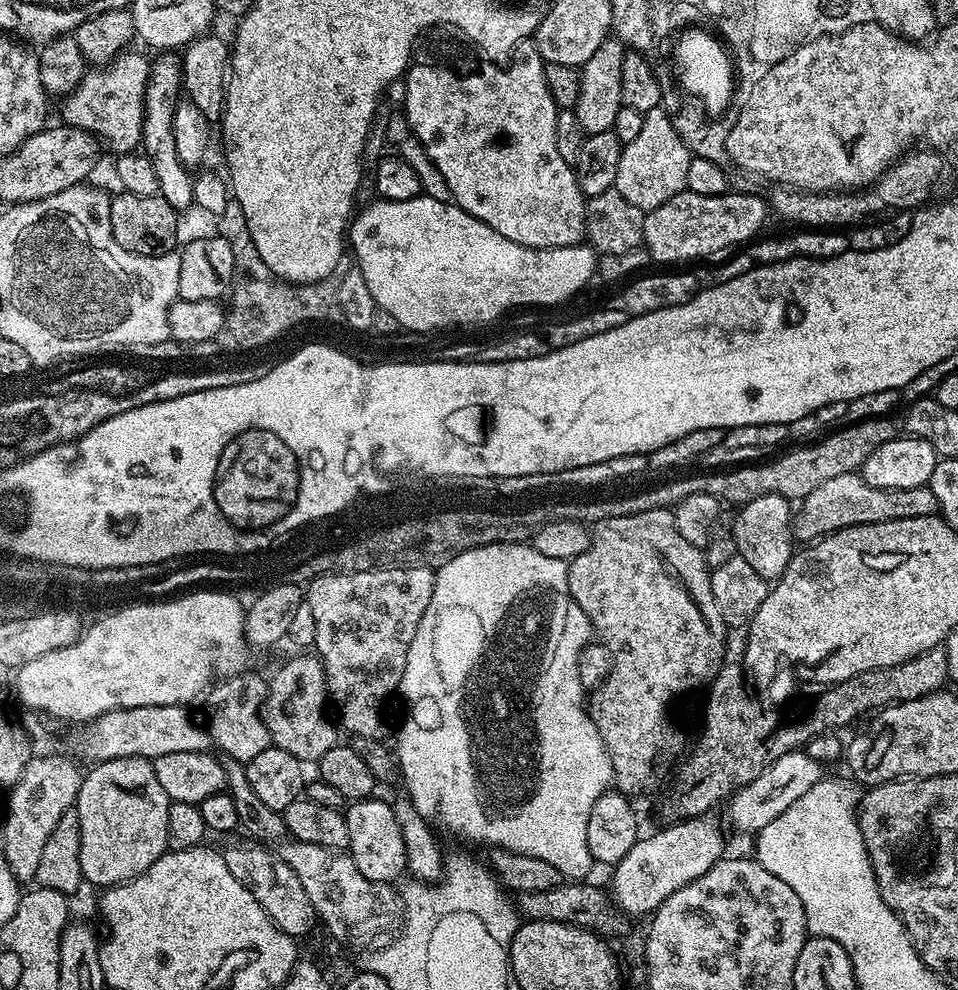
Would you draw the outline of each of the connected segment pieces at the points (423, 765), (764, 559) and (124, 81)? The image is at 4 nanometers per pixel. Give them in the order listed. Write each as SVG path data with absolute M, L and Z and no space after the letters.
M521 543L484 545L466 550L435 569L434 594L408 647L406 670L398 689L398 696L404 699L408 707L408 717L396 736L394 755L398 761L399 775L402 780L404 776L404 784L408 787L407 799L425 818L436 819L450 831L477 840L480 844L542 858L542 862L550 862L550 866L558 869L561 877L580 882L594 868L590 846L586 846L586 822L590 818L590 806L594 806L596 799L613 787L614 781L612 760L598 734L598 726L594 726L592 715L586 707L586 685L579 681L579 656L593 643L594 633L582 606L578 606L568 592L568 566L567 560L546 558L546 554L538 554L531 543Z
M766 494L762 498L754 498L754 502L746 502L739 505L738 511L735 513L732 522L732 536L736 544L736 551L739 555L746 558L746 562L750 562L750 566L754 566L754 570L758 570L758 574L762 574L762 578L769 582L775 582L780 579L780 575L786 570L786 566L792 561L794 555L794 508L786 498L782 498L778 494Z
M125 50L93 70L85 71L79 84L63 97L65 125L91 132L112 154L131 152L142 144L144 95L150 71L149 57Z

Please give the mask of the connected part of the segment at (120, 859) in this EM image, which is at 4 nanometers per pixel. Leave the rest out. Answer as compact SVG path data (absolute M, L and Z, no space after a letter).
M127 756L113 760L101 760L92 769L84 772L84 781L76 795L74 811L78 814L80 827L80 861L82 874L90 885L127 884L138 878L158 858L169 851L166 838L166 814L170 803L166 790L158 783L152 760L142 756Z

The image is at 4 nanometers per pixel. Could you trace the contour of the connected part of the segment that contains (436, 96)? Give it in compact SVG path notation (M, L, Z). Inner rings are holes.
M526 42L514 53L514 58L508 61L502 68L482 69L482 75L465 77L458 81L453 76L443 73L435 68L416 68L414 74L408 74L406 78L406 100L402 104L402 115L408 122L411 135L415 136L421 146L426 150L430 162L438 166L438 174L446 178L446 186L450 186L452 200L459 208L466 210L474 218L486 222L502 238L510 238L510 242L518 242L527 248L561 248L562 246L574 246L585 239L586 233L586 197L584 191L578 186L573 165L568 164L562 154L558 154L558 142L556 141L556 113L558 111L554 98L550 94L548 79L544 77L544 61L535 43Z

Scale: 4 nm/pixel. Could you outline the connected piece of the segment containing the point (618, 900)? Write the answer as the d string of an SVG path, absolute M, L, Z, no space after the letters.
M705 814L679 822L669 823L668 828L637 839L634 846L612 869L610 896L617 908L629 918L647 917L674 890L682 890L694 878L702 878L710 866L717 864L725 855L724 836L711 815Z

